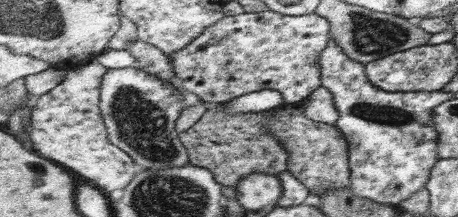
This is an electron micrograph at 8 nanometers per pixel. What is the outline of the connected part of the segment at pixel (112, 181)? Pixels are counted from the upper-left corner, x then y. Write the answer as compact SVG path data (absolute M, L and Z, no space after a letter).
M98 59L66 70L68 75L66 75L66 80L64 80L63 84L36 100L32 125L26 127L26 130L30 132L30 138L34 140L38 152L42 156L46 156L50 160L58 160L58 162L66 164L70 170L76 170L80 176L84 176L90 183L104 188L104 191L114 192L118 188L126 190L142 168L129 151L122 150L122 147L114 144L111 138L112 135L109 134L109 127L106 125L105 115L101 106L101 93L109 70L110 68L104 66Z

